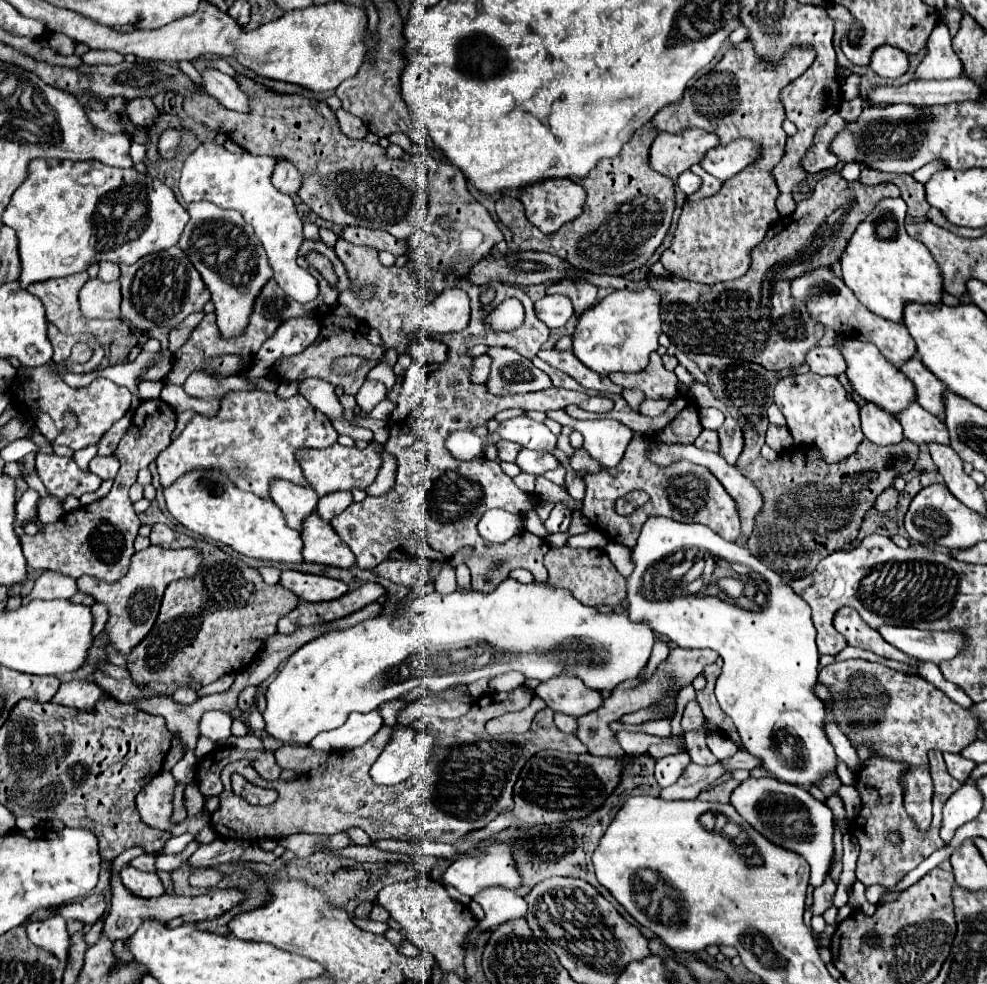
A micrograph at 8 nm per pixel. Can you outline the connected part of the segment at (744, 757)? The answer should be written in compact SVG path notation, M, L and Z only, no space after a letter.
M738 751L736 755L728 757L728 759L722 759L720 761L724 765L726 771L736 771L736 769L754 769L760 765L760 761L756 757L752 757L750 753L744 753L744 751Z

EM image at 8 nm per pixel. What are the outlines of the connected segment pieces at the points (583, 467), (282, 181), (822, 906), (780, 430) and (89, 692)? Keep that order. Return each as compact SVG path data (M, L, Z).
M578 449L578 453L570 457L570 465L574 467L574 471L586 471L586 475L592 475L592 471L602 471L602 465L592 459L584 449Z
M276 157L276 169L272 173L272 185L282 193L296 193L300 187L300 173L290 161L284 161L284 157Z
M830 877L824 881L824 885L820 885L818 889L814 889L814 903L810 907L812 915L822 915L832 905L834 891L836 891L836 883Z
M770 425L768 431L766 431L766 443L768 443L776 453L782 453L784 449L790 449L792 437L790 437L790 433L788 433L786 427Z
M68 681L62 683L58 693L52 697L54 703L82 709L82 711L92 711L94 705L104 697L104 691L92 683L92 681Z

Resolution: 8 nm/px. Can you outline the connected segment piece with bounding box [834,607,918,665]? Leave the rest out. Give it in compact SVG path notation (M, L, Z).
M842 607L836 611L834 617L834 629L846 639L848 645L852 647L860 647L860 649L868 649L874 651L876 655L884 657L884 659L896 659L896 661L904 661L904 663L912 663L918 665L912 657L904 657L902 651L898 651L896 647L892 647L890 643L886 643L882 639L882 635L868 627L860 615L856 613L856 609L852 607Z

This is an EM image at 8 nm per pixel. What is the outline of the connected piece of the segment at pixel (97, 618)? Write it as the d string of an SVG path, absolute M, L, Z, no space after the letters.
M94 603L94 605L92 605L92 617L94 617L92 635L96 637L96 635L104 629L104 625L106 625L106 619L108 619L108 609L106 609L104 605L100 605L100 603Z

